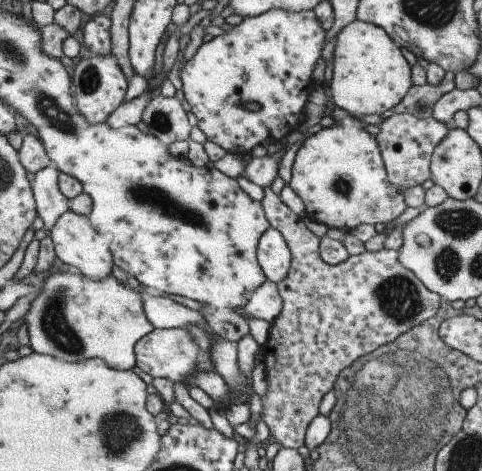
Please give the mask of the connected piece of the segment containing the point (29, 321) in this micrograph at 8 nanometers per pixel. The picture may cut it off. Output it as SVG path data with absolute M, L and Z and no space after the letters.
M72 270L55 272L44 280L39 294L31 298L30 308L24 316L30 346L35 353L51 355L70 363L98 358L118 371L132 369L136 366L135 343L154 329L146 317L144 299L143 293L131 289L111 274L104 279L95 280Z

